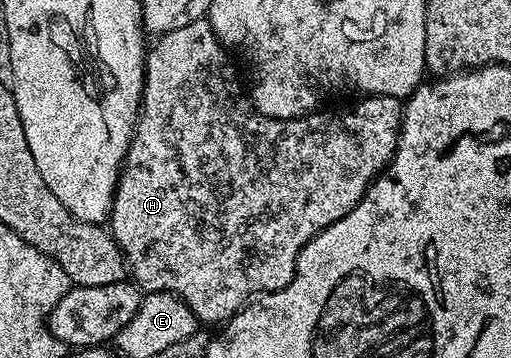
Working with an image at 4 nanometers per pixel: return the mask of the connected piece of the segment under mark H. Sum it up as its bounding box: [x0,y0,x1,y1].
[108,18,403,324]

